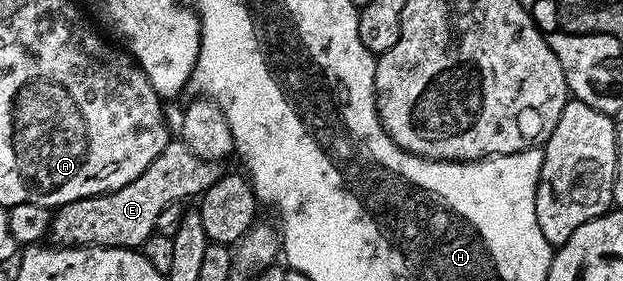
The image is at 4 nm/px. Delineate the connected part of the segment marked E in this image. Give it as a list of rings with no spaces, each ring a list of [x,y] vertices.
[[[182,140],[168,141],[157,160],[129,184],[107,194],[94,194],[67,202],[54,211],[49,238],[59,246],[126,246],[142,247],[150,234],[156,233],[157,216],[169,204],[202,196],[221,177],[218,162],[206,162]]]

